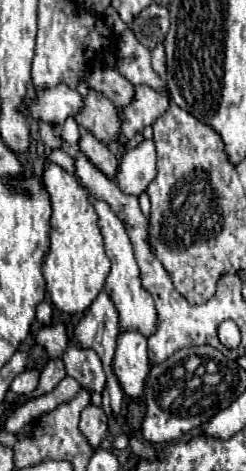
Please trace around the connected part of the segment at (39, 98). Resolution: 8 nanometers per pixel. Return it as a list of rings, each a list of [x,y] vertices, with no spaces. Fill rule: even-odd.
[[[58,84],[56,88],[38,92],[34,104],[30,106],[30,116],[50,122],[54,126],[62,126],[68,116],[76,116],[82,110],[82,96],[68,88],[66,84]]]

